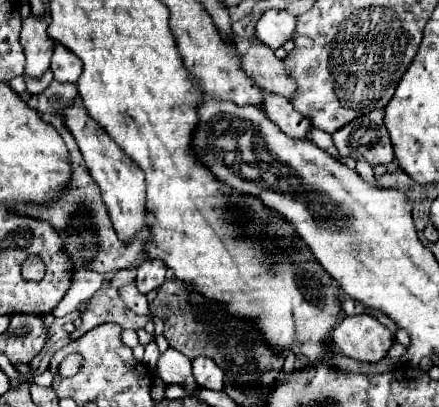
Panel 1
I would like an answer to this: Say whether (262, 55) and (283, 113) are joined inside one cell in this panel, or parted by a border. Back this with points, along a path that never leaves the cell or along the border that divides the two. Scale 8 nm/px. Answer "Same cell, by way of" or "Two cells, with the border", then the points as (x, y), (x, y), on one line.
Two cells, with the border (264, 92), (274, 93), (275, 95), (281, 95), (281, 97), (285, 97), (286, 100), (290, 100)

